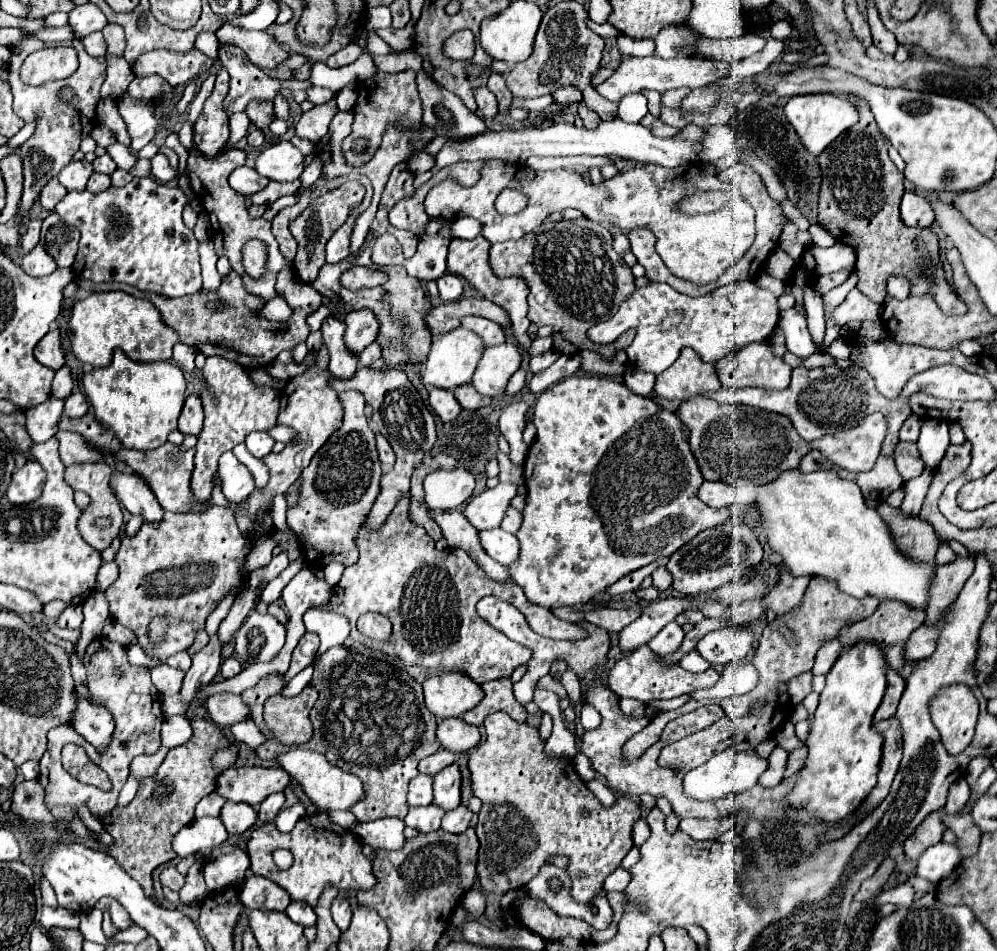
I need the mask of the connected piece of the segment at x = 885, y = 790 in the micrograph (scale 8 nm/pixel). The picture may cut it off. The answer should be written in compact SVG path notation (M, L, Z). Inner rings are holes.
M897 718L877 722L875 730L883 736L883 756L881 756L881 766L879 766L879 782L873 788L873 792L865 798L861 808L855 812L855 814L863 812L863 816L869 816L871 810L875 810L881 804L881 800L889 794L891 782L901 762L901 728L899 728Z

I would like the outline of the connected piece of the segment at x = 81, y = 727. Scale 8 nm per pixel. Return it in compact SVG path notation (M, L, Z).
M77 694L75 698L77 708L71 724L83 738L87 738L87 742L95 744L95 748L103 748L109 742L111 732L115 728L113 716L107 710L89 704L89 700L85 700L81 694Z

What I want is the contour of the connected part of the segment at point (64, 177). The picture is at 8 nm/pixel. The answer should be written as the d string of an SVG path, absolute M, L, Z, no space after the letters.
M71 160L61 172L59 172L59 182L67 188L67 190L85 190L87 186L87 180L89 176L93 174L93 166L87 162L87 160L81 160L81 162L75 162Z

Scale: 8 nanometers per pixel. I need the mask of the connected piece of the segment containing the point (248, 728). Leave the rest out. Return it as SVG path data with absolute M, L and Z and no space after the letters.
M243 720L241 724L231 724L229 728L231 728L231 736L235 740L241 740L241 742L249 744L251 748L257 748L259 744L265 742L263 734L259 732L259 728L255 726L253 720Z

